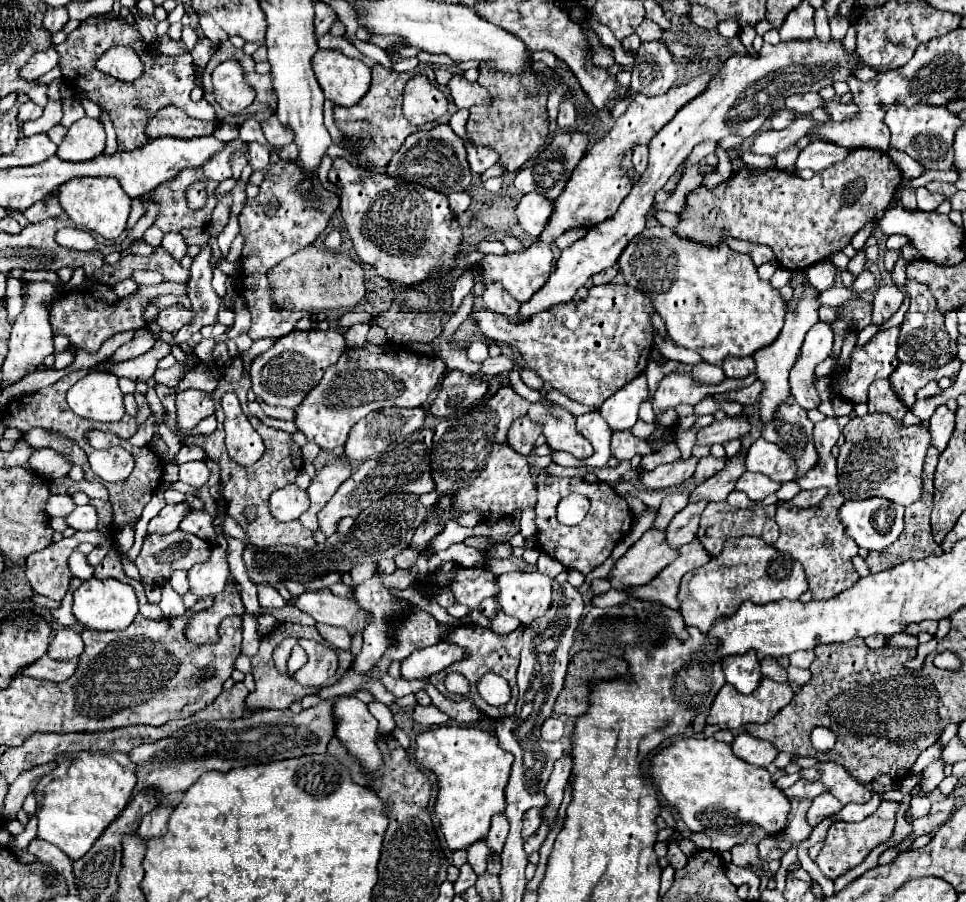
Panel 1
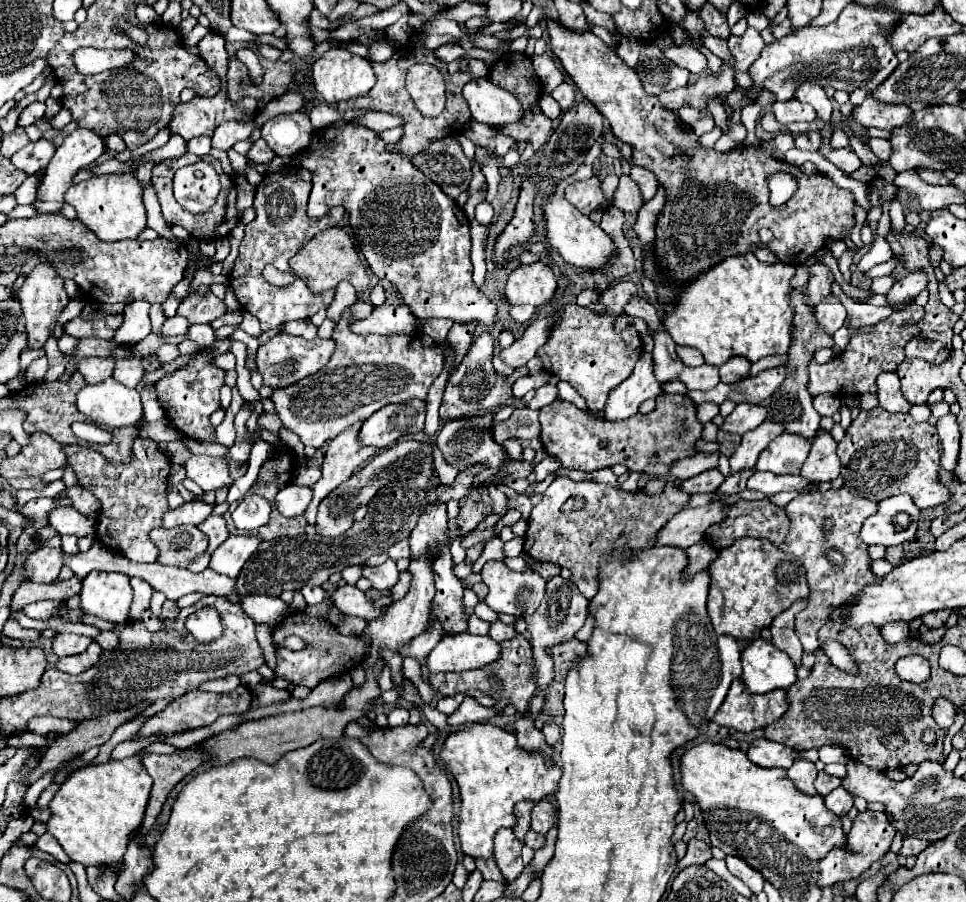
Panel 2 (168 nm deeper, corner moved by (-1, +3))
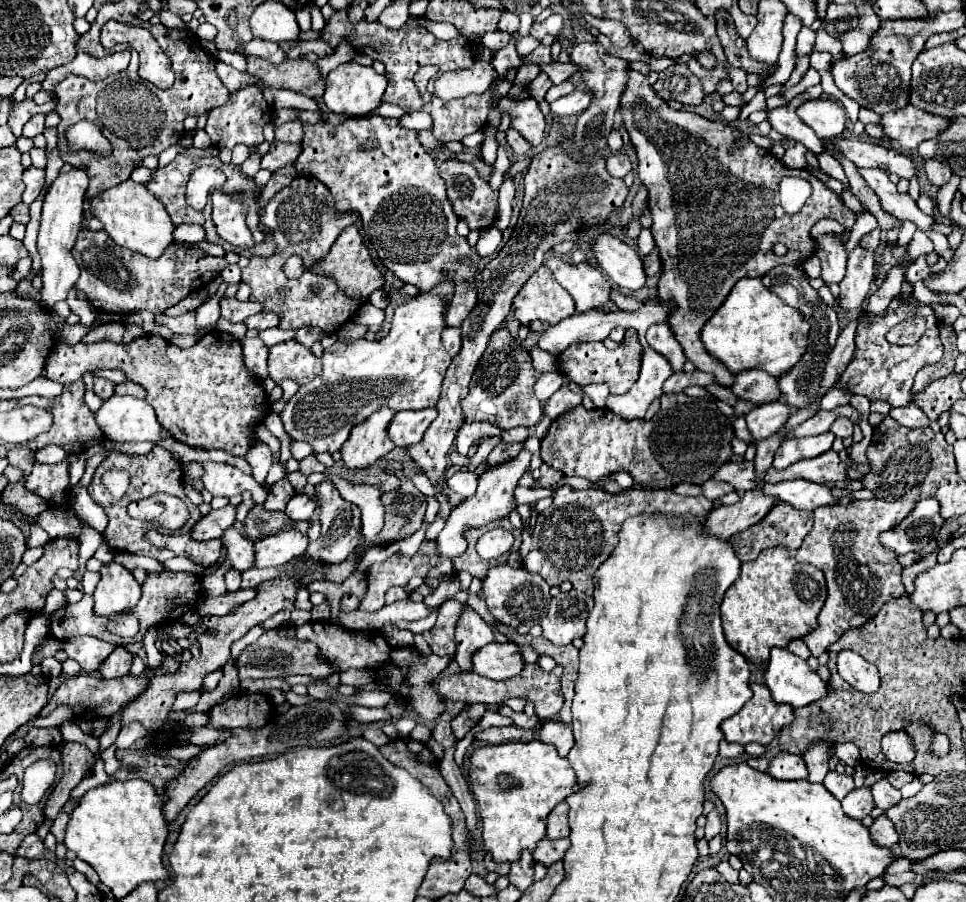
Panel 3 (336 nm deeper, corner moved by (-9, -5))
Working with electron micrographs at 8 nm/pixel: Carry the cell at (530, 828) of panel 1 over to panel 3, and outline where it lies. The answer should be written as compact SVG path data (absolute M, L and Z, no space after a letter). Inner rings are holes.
M560 802L548 816L548 840L556 840L556 838L566 838L570 834L570 826L568 826L568 804Z

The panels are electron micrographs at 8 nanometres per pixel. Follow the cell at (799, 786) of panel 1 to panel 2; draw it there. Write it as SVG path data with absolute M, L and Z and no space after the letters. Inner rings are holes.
M818 772L816 780L814 780L814 786L816 786L818 794L824 796L824 794L828 794L828 792L832 792L834 788L840 786L840 778L830 776L830 774L826 774L826 772Z

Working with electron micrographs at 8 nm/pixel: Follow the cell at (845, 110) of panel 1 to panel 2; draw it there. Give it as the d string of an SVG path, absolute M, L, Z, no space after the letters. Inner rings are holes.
M866 98L860 106L854 106L850 114L850 122L862 126L874 126L882 130L894 130L904 126L912 116L912 110L904 104L884 104L872 98Z

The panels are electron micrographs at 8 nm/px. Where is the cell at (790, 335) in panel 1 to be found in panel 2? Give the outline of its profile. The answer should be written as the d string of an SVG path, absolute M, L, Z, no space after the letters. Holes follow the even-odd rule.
M812 264L810 266L810 280L806 284L806 296L808 296L808 304L812 304L812 308L816 304L820 304L820 300L824 300L824 296L830 296L834 276L830 272L830 268L826 268L824 264Z

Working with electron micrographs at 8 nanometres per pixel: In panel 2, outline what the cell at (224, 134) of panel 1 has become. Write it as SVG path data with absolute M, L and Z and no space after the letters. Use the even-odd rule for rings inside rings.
M228 120L222 122L212 140L214 140L214 148L218 150L230 150L238 140L248 140L252 130L254 130L254 122L240 122L240 120Z

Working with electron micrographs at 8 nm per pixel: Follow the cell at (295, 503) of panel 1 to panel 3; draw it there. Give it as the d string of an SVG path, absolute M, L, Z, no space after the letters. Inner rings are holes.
M294 494L286 506L286 516L290 520L310 520L314 516L314 510L316 510L316 504L310 496L306 494Z

